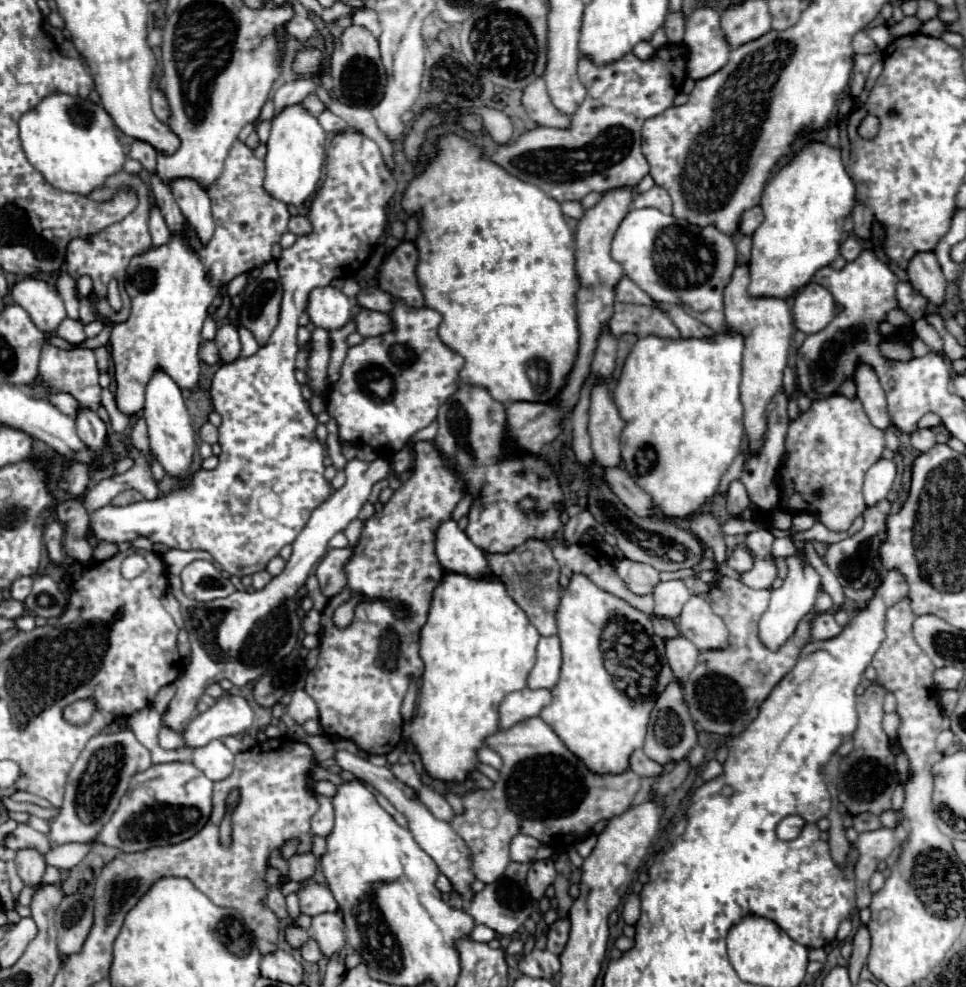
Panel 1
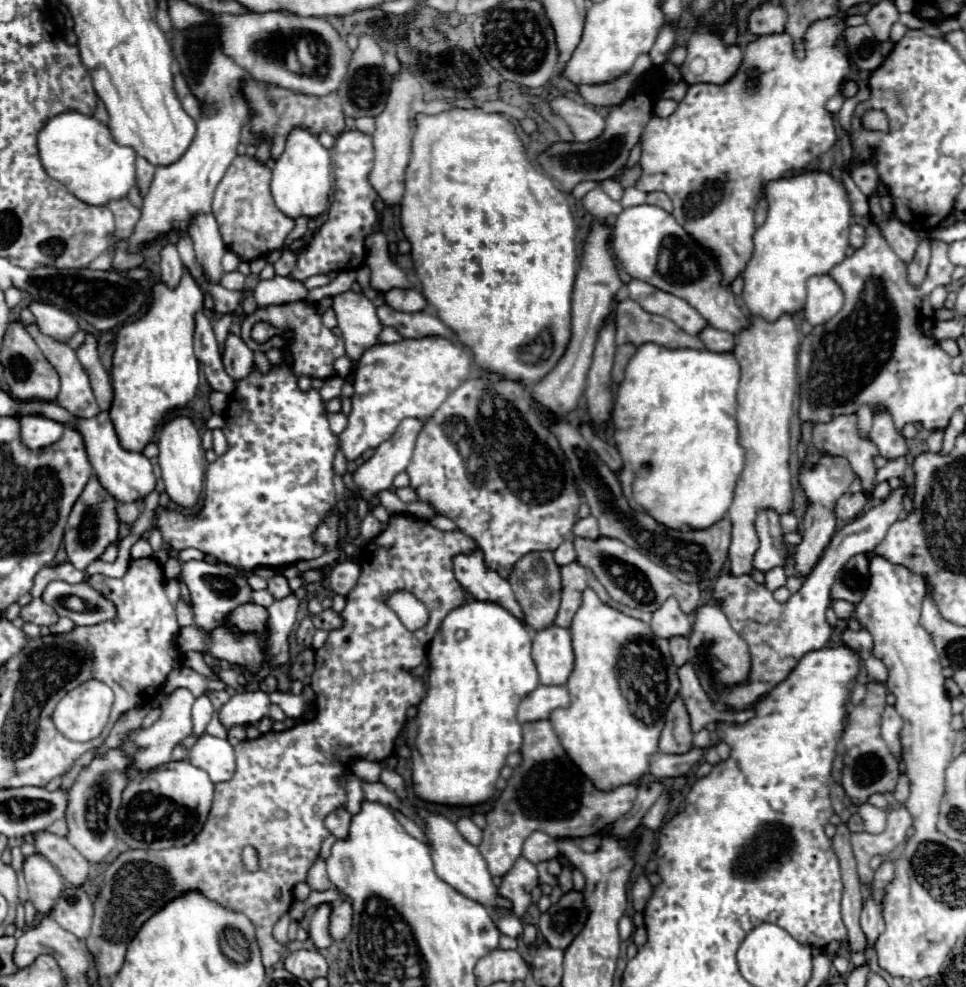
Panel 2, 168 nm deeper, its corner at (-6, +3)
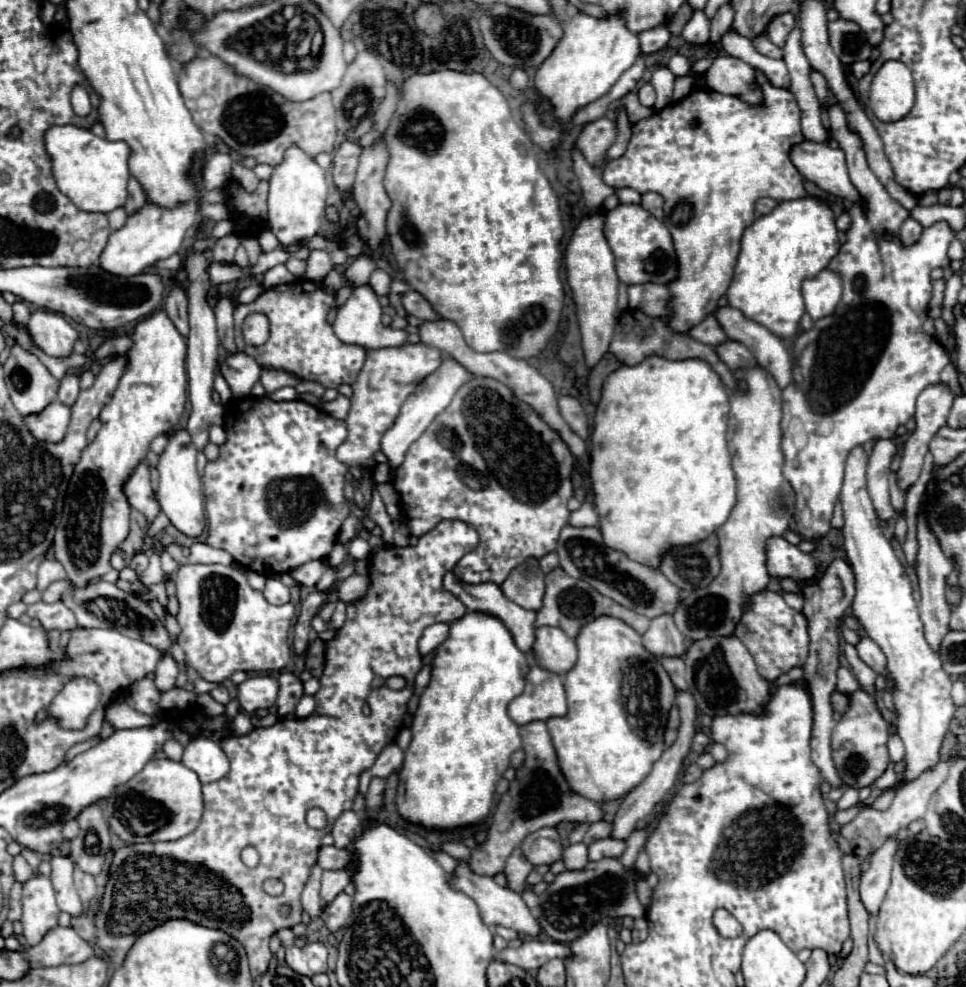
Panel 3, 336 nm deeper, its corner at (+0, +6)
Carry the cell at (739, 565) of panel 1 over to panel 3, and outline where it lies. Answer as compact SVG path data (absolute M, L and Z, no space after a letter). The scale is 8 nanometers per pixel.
M770 537L770 541L766 541L766 567L772 577L792 577L796 581L816 575L814 557L802 553L784 537Z

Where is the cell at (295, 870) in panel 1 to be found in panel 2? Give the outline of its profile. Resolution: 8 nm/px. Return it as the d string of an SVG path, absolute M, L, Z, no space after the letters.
M318 858L314 862L314 866L308 872L308 880L306 882L308 882L308 886L312 890L320 890L320 892L328 890L332 886L332 882L328 880L328 874L326 874L326 862L322 858Z

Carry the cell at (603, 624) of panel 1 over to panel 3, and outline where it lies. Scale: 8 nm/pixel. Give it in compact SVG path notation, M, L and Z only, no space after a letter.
M602 615L582 625L576 635L578 661L574 669L564 675L564 689L568 697L568 713L564 717L550 717L546 727L550 731L558 763L570 787L582 797L606 803L630 793L652 769L664 751L664 725L674 703L674 683L658 657L646 651L634 627L622 619Z

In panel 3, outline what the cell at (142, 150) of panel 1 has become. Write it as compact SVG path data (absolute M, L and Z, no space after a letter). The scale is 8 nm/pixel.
M130 177L128 179L128 199L126 199L126 213L134 213L136 209L140 209L142 205L146 203L146 195L144 195L144 189L142 185L138 183L136 177Z

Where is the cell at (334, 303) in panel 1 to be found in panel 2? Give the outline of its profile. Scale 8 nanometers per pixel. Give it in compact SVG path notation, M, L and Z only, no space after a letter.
M352 290L334 296L332 304L338 328L342 330L342 338L346 342L346 356L352 360L352 370L346 376L348 382L354 380L354 372L360 356L378 344L378 334L382 332L382 324L376 314L376 306L364 296Z

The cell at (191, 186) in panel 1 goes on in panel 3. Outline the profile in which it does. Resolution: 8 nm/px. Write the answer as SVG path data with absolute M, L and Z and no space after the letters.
M186 249L186 273L188 273L188 297L190 297L190 337L188 337L188 357L186 357L186 371L188 371L188 393L192 401L192 413L188 419L188 433L192 435L192 441L196 449L204 449L208 443L208 429L210 425L224 423L224 407L216 405L212 401L212 381L214 381L214 367L218 359L218 333L216 333L216 319L214 311L210 307L210 291L214 289L210 285L210 277L206 277L206 265L210 265L210 259L206 257L206 249Z

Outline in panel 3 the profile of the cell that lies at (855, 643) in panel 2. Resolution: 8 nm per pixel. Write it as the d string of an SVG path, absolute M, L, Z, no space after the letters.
M862 635L860 641L856 643L856 651L858 651L858 657L860 657L868 667L872 667L876 673L880 673L880 675L886 677L888 689L892 689L892 681L890 681L888 671L886 671L886 657L884 657L882 649L880 649L874 641L870 641L870 637Z

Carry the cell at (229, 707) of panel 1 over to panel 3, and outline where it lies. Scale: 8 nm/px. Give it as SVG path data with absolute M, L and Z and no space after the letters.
M256 675L246 679L242 685L238 685L238 703L240 709L248 715L252 715L256 709L268 709L276 703L278 697L278 681L270 675Z

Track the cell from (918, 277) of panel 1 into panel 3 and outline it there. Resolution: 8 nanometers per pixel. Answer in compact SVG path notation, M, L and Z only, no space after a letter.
M804 141L800 145L794 145L790 157L796 169L820 189L848 199L856 205L862 203L862 195L850 181L846 155L842 153L842 149L832 149L828 143Z

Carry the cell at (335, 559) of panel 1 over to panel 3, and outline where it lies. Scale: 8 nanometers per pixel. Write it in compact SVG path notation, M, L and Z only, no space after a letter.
M350 575L342 581L338 581L338 587L336 587L336 593L338 593L338 599L342 599L344 603L350 603L350 601L356 601L358 597L362 597L368 589L368 577L364 575Z

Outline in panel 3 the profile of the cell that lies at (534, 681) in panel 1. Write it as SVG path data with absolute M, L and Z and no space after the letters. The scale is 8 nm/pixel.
M538 627L530 657L538 667L562 675L576 665L576 643L558 627Z

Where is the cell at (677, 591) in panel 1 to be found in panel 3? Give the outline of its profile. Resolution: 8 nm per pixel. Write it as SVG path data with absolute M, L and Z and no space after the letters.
M660 615L650 621L648 631L642 635L644 647L656 655L684 655L686 653L686 639L682 633L678 633L678 627L674 625L672 615Z

